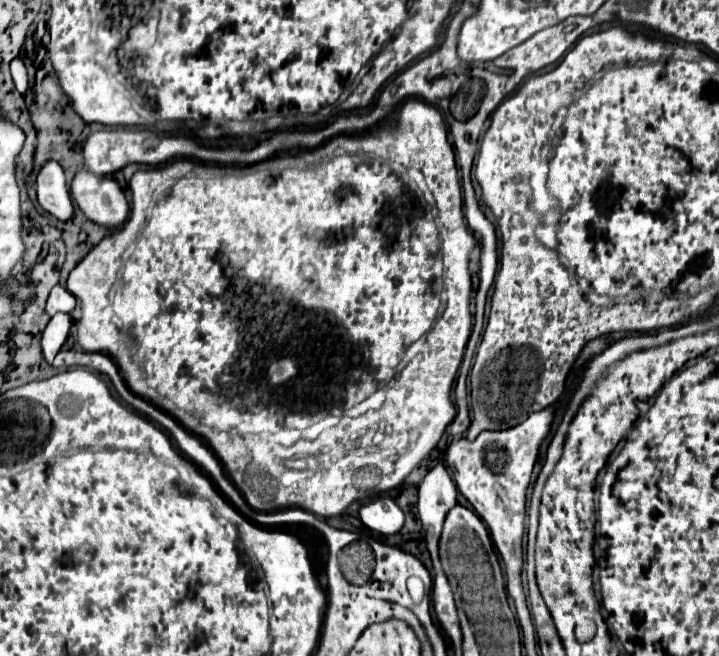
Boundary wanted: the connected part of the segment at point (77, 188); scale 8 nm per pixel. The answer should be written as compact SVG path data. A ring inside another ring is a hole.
M89 170L75 174L71 184L71 196L83 214L109 230L125 224L129 216L129 204L119 184L109 176L95 176Z

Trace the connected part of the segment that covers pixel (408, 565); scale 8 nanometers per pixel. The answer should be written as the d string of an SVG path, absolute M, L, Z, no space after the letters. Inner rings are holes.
M369 540L369 546L371 546L373 554L375 554L375 570L373 570L373 574L371 574L371 580L367 582L367 594L373 596L373 598L385 598L385 600L389 600L389 602L397 602L397 604L409 608L409 610L413 610L413 612L419 616L419 620L423 622L423 614L431 614L431 602L429 602L431 576L429 576L427 568L425 568L413 554L407 554L407 552L395 548L395 546L385 546L385 544L375 542L375 540ZM409 576L419 576L419 578L425 582L425 598L423 598L419 604L415 604L415 602L411 600L409 592L407 592L407 584L405 584L405 582L407 582Z

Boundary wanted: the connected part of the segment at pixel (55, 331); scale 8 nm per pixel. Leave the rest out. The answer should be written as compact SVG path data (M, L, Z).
M55 314L49 320L49 324L41 336L41 352L43 352L43 358L47 360L47 364L53 364L55 354L61 350L61 346L67 340L69 328L71 328L69 314Z

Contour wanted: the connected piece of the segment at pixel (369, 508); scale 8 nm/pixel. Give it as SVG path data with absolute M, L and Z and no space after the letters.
M375 498L373 502L361 506L359 516L367 528L383 536L397 534L405 522L403 510L391 498Z

